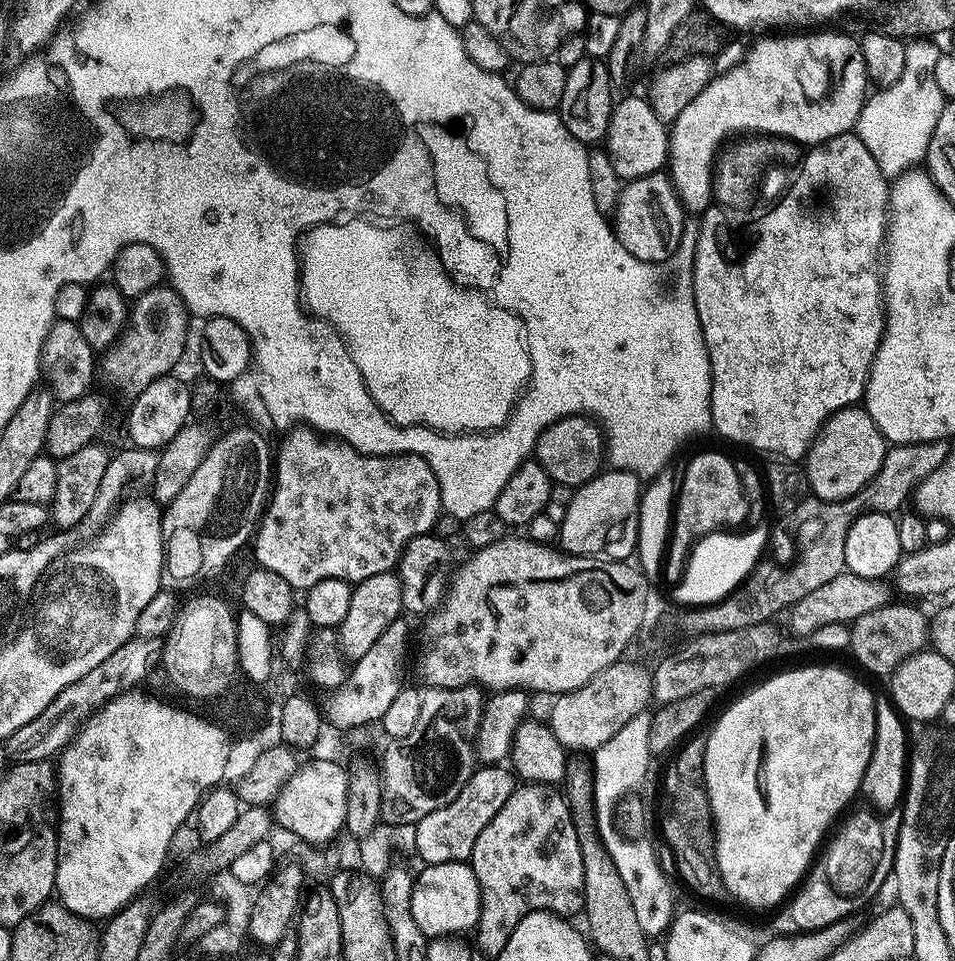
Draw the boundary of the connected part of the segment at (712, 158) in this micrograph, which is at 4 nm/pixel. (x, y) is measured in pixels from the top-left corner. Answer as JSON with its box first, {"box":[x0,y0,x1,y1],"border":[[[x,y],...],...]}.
{"box":[666,30,870,214],"border":[[[808,30],[803,34],[768,34],[765,40],[760,40],[748,53],[745,54],[744,60],[740,60],[733,66],[729,72],[713,75],[712,80],[704,87],[702,94],[698,94],[698,98],[694,98],[694,102],[690,102],[690,106],[686,106],[686,110],[682,110],[682,114],[678,114],[678,118],[671,121],[670,131],[668,134],[668,163],[666,171],[671,179],[672,187],[675,188],[680,203],[685,209],[692,214],[702,214],[713,203],[714,200],[714,165],[717,163],[718,155],[716,151],[720,148],[720,143],[727,136],[732,136],[735,132],[748,132],[744,134],[759,134],[764,138],[781,138],[785,136],[788,140],[793,140],[796,144],[804,144],[803,146],[815,146],[824,144],[830,138],[834,138],[843,132],[851,132],[855,129],[860,111],[864,105],[866,97],[870,92],[870,81],[866,74],[866,62],[862,58],[862,50],[860,49],[859,39],[854,35],[847,36],[844,32],[824,32],[828,30]]]}

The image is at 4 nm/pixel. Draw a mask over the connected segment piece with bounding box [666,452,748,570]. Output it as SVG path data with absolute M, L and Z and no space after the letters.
M700 452L684 468L675 495L674 519L671 522L667 563L683 569L693 545L704 536L721 530L736 530L748 516L748 496L740 481L740 472L728 456L720 452Z

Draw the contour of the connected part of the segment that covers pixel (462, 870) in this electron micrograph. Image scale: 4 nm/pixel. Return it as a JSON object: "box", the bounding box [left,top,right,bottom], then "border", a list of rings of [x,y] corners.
{"box":[410,860,480,938],"border":[[[455,860],[441,864],[424,864],[421,872],[415,873],[412,882],[410,910],[414,910],[414,922],[418,922],[418,930],[422,930],[428,938],[456,938],[459,932],[471,933],[480,918],[480,887],[478,878],[474,878],[471,863]]]}

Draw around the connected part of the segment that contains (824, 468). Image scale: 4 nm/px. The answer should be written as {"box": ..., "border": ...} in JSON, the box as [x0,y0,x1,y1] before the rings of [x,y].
{"box":[806,406,889,500],"border":[[[853,406],[838,410],[820,428],[806,457],[811,495],[817,500],[848,500],[878,474],[889,445],[867,408]]]}

